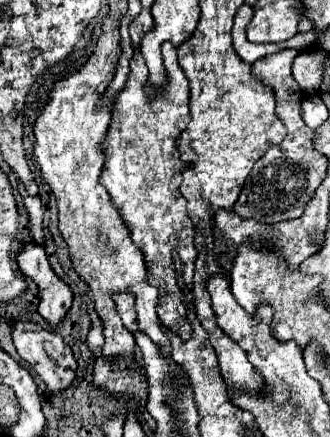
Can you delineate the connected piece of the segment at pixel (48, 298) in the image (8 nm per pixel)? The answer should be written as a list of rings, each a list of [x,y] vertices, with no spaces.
[[[24,242],[16,260],[22,274],[32,278],[38,286],[38,312],[52,326],[56,326],[72,306],[72,290],[50,268],[44,246],[36,242]]]

